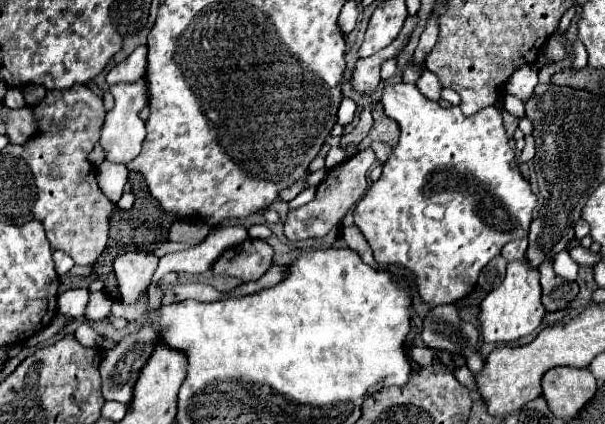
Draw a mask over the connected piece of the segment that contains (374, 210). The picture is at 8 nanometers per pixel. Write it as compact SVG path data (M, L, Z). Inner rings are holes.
M381 84L379 88L379 102L385 114L397 120L401 138L385 162L381 178L371 184L357 204L353 212L355 226L373 248L379 268L389 264L407 268L415 278L421 298L431 306L457 302L473 290L481 268L493 260L507 242L529 234L537 198L513 162L515 152L509 140L495 140L495 130L503 130L499 108L487 106L473 116L463 116L459 106L445 110L437 102L429 102L413 84Z

